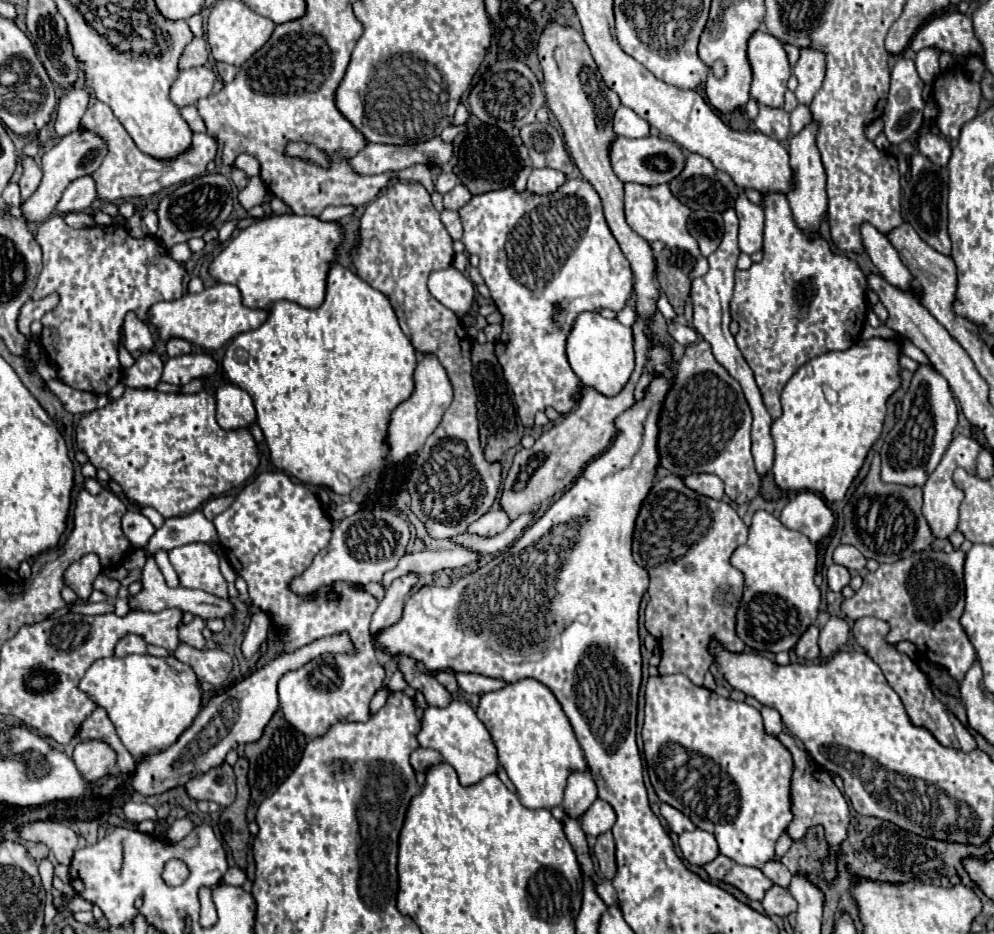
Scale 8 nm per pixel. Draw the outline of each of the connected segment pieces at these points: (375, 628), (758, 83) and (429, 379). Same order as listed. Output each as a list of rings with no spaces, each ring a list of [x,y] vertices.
[[[408,574],[408,576],[394,580],[392,586],[386,590],[384,600],[378,604],[378,608],[372,616],[372,622],[370,622],[370,634],[372,634],[372,644],[374,644],[376,652],[382,652],[382,648],[376,644],[376,634],[382,632],[384,628],[390,628],[392,624],[396,624],[402,618],[404,600],[410,594],[416,580],[418,580],[418,574]]]
[[[758,30],[748,42],[748,58],[754,72],[750,96],[758,106],[782,108],[790,64],[782,44],[768,32]]]
[[[424,356],[416,370],[414,370],[414,392],[408,400],[404,400],[390,416],[386,444],[388,444],[388,458],[386,464],[404,464],[418,448],[424,446],[426,438],[436,430],[442,420],[444,410],[452,402],[452,384],[446,376],[446,370],[436,360],[436,356]]]

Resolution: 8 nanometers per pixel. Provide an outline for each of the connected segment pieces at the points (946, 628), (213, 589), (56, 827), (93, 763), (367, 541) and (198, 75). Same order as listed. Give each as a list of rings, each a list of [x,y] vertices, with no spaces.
[[[922,550],[894,564],[880,564],[876,572],[864,576],[862,588],[844,600],[842,612],[850,620],[874,616],[888,622],[890,632],[886,642],[890,642],[890,646],[902,640],[914,642],[928,660],[944,666],[948,674],[960,682],[976,658],[974,646],[960,624],[960,616],[964,614],[964,558],[966,552],[962,550],[952,550],[950,554],[942,550]]]
[[[186,544],[168,552],[182,588],[196,588],[218,598],[228,598],[228,586],[218,568],[218,556],[208,544]]]
[[[54,820],[20,824],[14,832],[18,834],[20,840],[46,844],[50,852],[56,856],[56,860],[64,866],[70,864],[72,852],[76,850],[76,844],[78,844],[78,836],[68,826],[62,826],[60,822],[54,822]]]
[[[102,740],[78,744],[74,748],[72,760],[76,762],[76,768],[82,774],[82,778],[90,784],[110,774],[110,770],[116,770],[116,752]]]
[[[388,508],[360,510],[336,522],[330,544],[318,552],[312,566],[302,576],[292,580],[290,588],[296,594],[308,596],[318,588],[334,582],[352,582],[352,584],[380,582],[384,572],[392,570],[398,564],[398,560],[406,554],[408,540],[410,540],[410,524],[404,516]]]
[[[206,66],[180,70],[176,82],[170,88],[170,100],[178,108],[194,104],[196,100],[206,98],[212,92],[214,82],[216,82],[216,74]]]

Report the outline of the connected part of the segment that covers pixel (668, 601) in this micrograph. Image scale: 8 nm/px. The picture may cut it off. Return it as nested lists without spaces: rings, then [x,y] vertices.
[[[664,476],[658,478],[648,492],[646,500],[640,506],[640,514],[636,518],[634,528],[634,542],[632,542],[632,556],[634,562],[648,570],[650,574],[650,602],[646,606],[646,630],[656,636],[662,660],[660,660],[660,674],[684,674],[688,676],[696,686],[702,686],[704,674],[714,662],[714,656],[708,652],[710,642],[722,644],[724,650],[738,654],[744,652],[744,644],[740,644],[740,638],[734,632],[734,616],[736,608],[742,596],[744,576],[730,564],[732,552],[744,544],[748,538],[748,526],[740,520],[736,510],[726,504],[712,500],[708,496],[702,496],[694,490],[690,490],[680,476]]]

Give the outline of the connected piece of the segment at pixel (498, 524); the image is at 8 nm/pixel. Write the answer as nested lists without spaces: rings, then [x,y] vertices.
[[[495,502],[480,520],[472,522],[472,528],[468,528],[468,532],[474,532],[478,536],[496,536],[496,534],[504,532],[504,528],[508,524],[510,524],[508,514],[500,508],[498,502]]]

